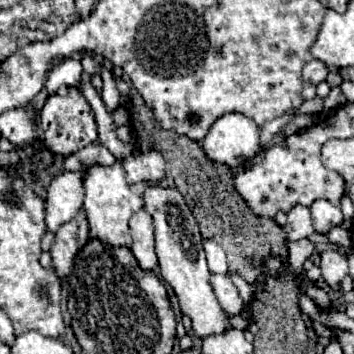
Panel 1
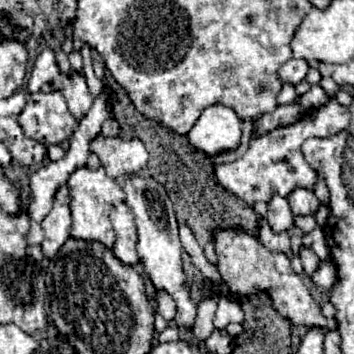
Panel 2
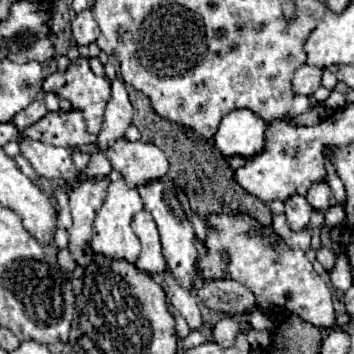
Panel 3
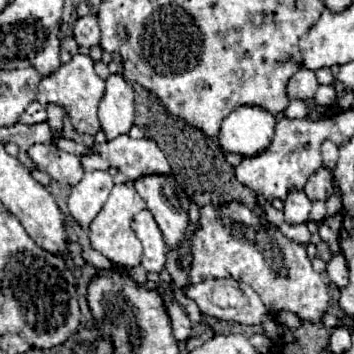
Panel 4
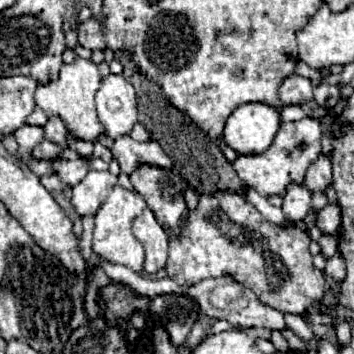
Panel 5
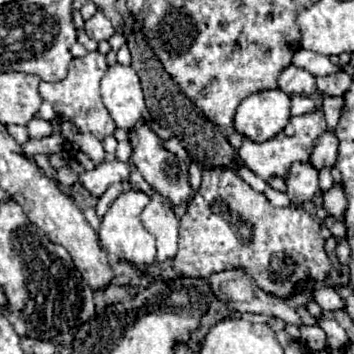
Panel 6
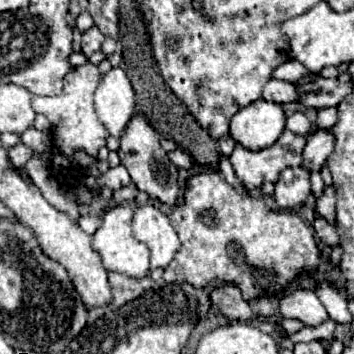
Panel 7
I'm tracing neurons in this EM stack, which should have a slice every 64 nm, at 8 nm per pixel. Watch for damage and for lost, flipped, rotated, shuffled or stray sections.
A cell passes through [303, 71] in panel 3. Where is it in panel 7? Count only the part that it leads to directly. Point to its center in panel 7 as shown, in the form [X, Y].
[280, 92]

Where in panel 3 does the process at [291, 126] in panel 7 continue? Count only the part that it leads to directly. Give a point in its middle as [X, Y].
[301, 105]

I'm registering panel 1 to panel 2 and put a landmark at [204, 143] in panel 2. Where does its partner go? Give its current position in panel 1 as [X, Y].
[223, 149]

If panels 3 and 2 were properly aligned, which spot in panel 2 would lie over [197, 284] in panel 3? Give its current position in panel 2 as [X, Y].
[176, 278]

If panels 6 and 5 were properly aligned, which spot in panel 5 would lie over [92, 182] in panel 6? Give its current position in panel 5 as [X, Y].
[84, 191]

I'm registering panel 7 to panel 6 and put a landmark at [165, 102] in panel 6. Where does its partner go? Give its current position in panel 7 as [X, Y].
[158, 112]

